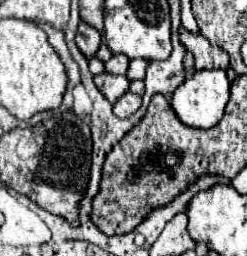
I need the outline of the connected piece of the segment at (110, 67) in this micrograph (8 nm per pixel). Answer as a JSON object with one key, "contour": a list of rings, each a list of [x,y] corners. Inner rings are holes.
{"contour":[[[114,55],[108,63],[106,63],[106,73],[112,73],[112,75],[126,75],[126,69],[128,69],[128,57],[126,55]]]}

